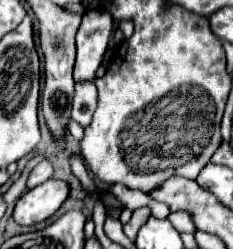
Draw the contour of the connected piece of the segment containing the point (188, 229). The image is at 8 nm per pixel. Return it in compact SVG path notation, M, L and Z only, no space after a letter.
M178 211L168 215L168 221L174 225L176 231L182 233L195 233L196 228L191 220L191 215L186 211Z

